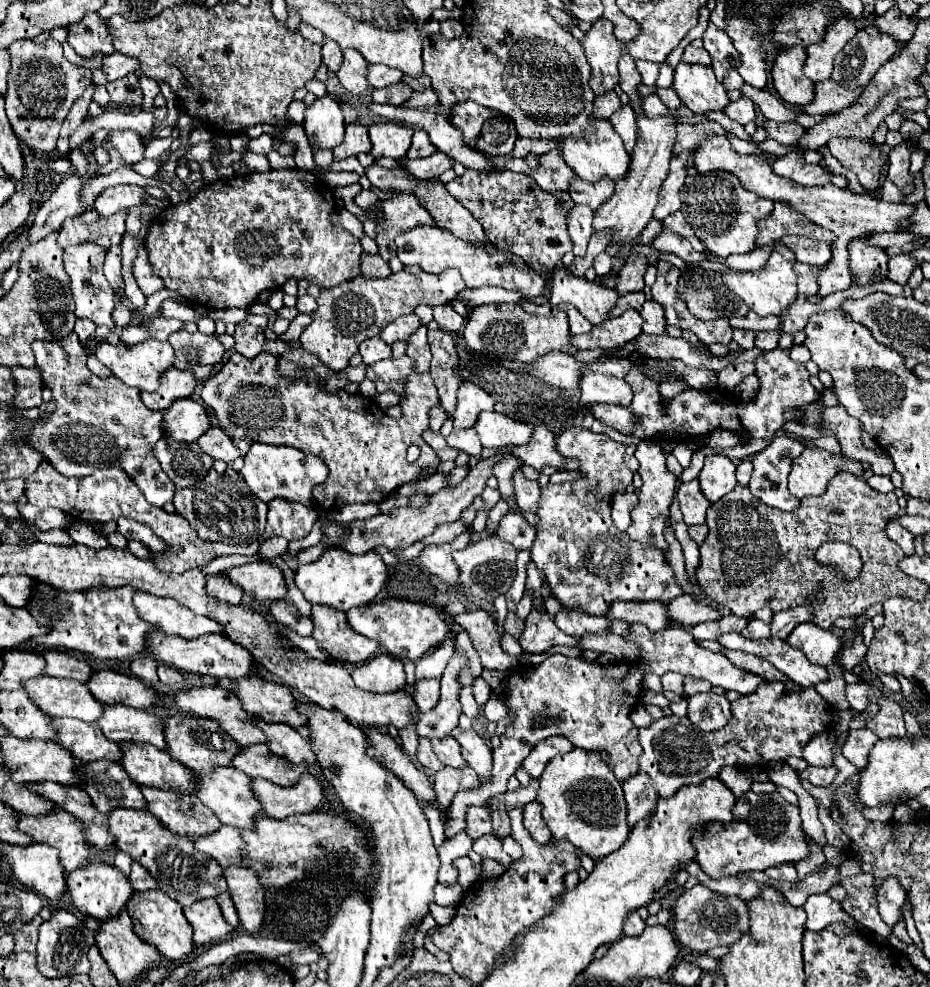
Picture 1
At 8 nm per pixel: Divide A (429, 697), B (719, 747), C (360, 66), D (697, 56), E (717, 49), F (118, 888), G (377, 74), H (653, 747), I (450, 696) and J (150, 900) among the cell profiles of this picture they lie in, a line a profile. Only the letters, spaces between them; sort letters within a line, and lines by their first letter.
A
B H
C
D
E
F
G
I
J

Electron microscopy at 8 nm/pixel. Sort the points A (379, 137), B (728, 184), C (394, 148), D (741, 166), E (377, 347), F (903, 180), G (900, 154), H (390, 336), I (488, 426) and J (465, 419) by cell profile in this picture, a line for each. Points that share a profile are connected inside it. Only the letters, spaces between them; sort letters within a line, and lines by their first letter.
A C
B
D
E
F G
H
I
J

